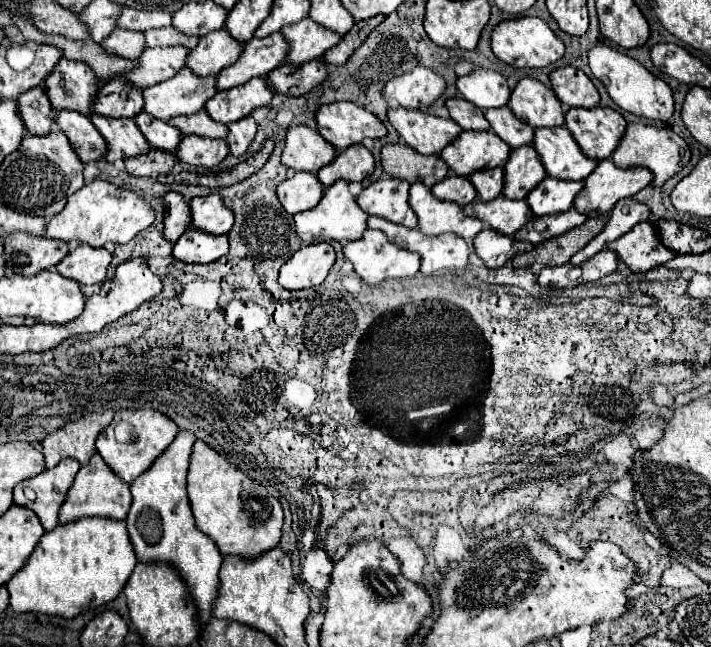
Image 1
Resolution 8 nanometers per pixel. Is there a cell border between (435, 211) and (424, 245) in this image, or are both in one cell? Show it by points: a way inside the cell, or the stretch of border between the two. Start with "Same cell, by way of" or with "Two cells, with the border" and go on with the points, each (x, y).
Two cells, with the border (417, 227), (418, 230), (421, 230), (422, 234), (425, 234), (426, 236), (439, 236), (446, 235), (447, 233), (452, 233), (461, 236), (464, 240)

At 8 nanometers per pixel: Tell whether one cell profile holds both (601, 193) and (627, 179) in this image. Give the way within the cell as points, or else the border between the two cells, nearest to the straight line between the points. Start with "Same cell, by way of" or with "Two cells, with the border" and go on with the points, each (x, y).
Same cell, by way of (615, 187)

